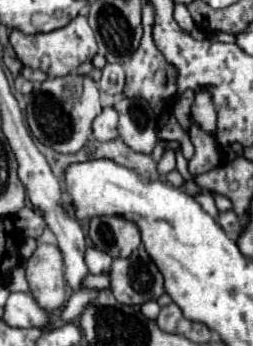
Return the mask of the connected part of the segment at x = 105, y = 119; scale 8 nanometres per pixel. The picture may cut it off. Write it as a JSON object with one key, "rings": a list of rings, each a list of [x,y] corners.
{"rings":[[[99,93],[99,100],[101,100],[101,114],[93,120],[93,136],[99,140],[99,142],[109,142],[109,140],[115,140],[117,138],[117,112],[113,110],[113,104],[117,99],[116,94],[115,97],[106,97],[100,95]]]}

